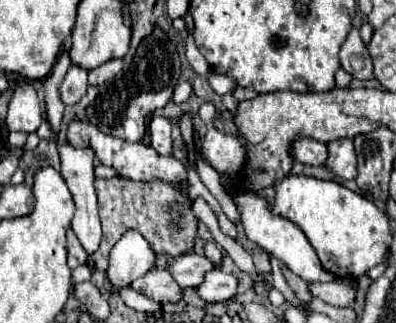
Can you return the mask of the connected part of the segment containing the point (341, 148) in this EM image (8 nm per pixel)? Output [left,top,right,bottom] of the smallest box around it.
[327,139,357,179]

